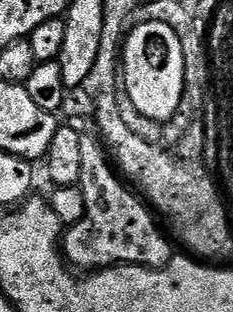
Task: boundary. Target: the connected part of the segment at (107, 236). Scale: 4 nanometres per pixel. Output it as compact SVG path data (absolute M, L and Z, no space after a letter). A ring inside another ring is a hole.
M85 132L80 139L78 185L84 195L86 210L84 219L69 226L61 238L60 249L65 260L75 270L86 269L82 271L101 271L115 265L142 265L146 269L163 269L172 260L171 242L167 234L160 228L155 214L147 208L143 198L124 184L123 178L112 168L101 140L91 133Z

